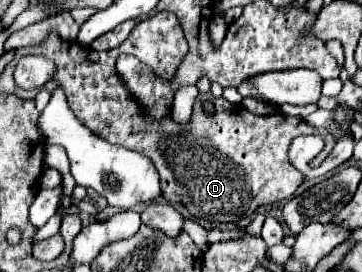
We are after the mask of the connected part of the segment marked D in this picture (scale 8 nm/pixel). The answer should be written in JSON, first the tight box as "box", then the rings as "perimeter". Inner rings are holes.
{"box":[35,33,333,223],"perimeter":[[[49,33],[47,39],[35,47],[35,51],[57,63],[57,77],[49,85],[45,85],[45,89],[49,93],[53,93],[53,89],[61,87],[65,91],[69,107],[73,109],[77,119],[87,129],[91,129],[97,137],[149,157],[153,161],[153,165],[159,169],[165,201],[167,203],[181,203],[191,213],[193,219],[205,219],[205,221],[213,221],[213,223],[215,221],[217,223],[233,223],[233,221],[237,223],[241,219],[253,217],[255,209],[259,205],[277,203],[277,201],[291,197],[297,191],[299,183],[303,181],[303,175],[287,159],[289,145],[297,135],[315,133],[325,139],[325,149],[319,153],[319,157],[315,161],[310,163],[312,167],[319,166],[333,149],[333,137],[325,129],[317,129],[317,127],[307,125],[301,117],[289,117],[283,113],[257,117],[257,115],[249,113],[243,105],[231,105],[223,97],[213,99],[209,93],[197,95],[191,121],[185,125],[175,123],[171,117],[165,117],[157,123],[145,121],[145,109],[133,99],[133,95],[129,93],[129,89],[125,87],[123,79],[119,77],[119,73],[115,69],[115,51],[101,51],[101,53],[95,51],[95,57],[93,57],[91,49],[79,45],[77,41],[75,41],[75,45],[71,41],[63,41],[57,33]],[[203,99],[211,99],[217,105],[215,115],[211,115],[211,117],[205,115],[205,111],[201,109]]]}

